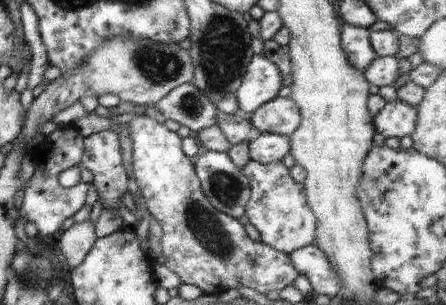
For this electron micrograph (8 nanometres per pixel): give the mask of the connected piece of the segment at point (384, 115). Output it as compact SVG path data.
M395 99L385 103L385 106L373 117L374 129L385 138L403 138L410 135L416 127L418 112L414 106Z

